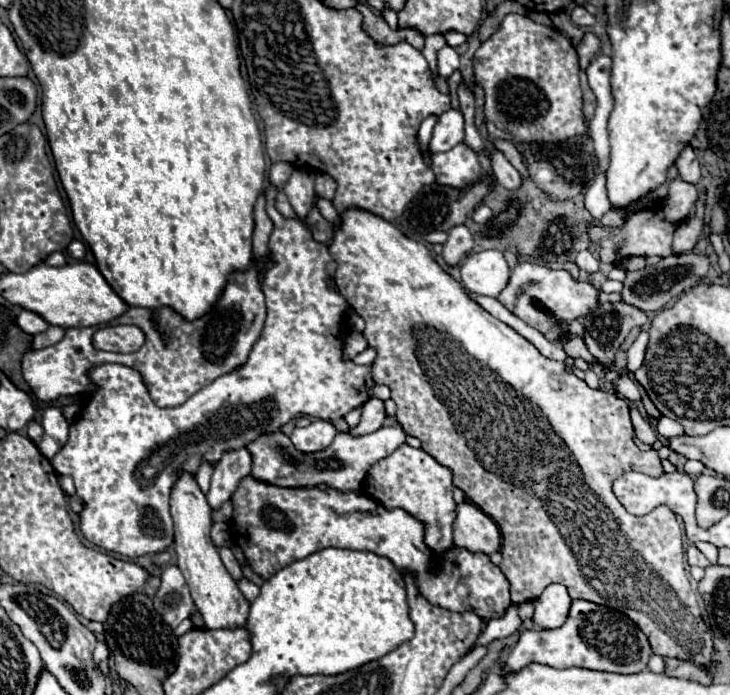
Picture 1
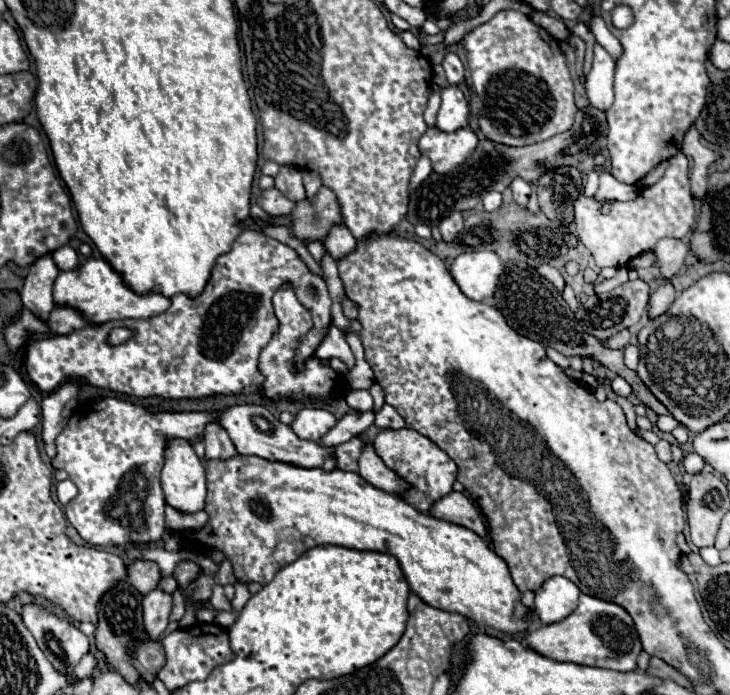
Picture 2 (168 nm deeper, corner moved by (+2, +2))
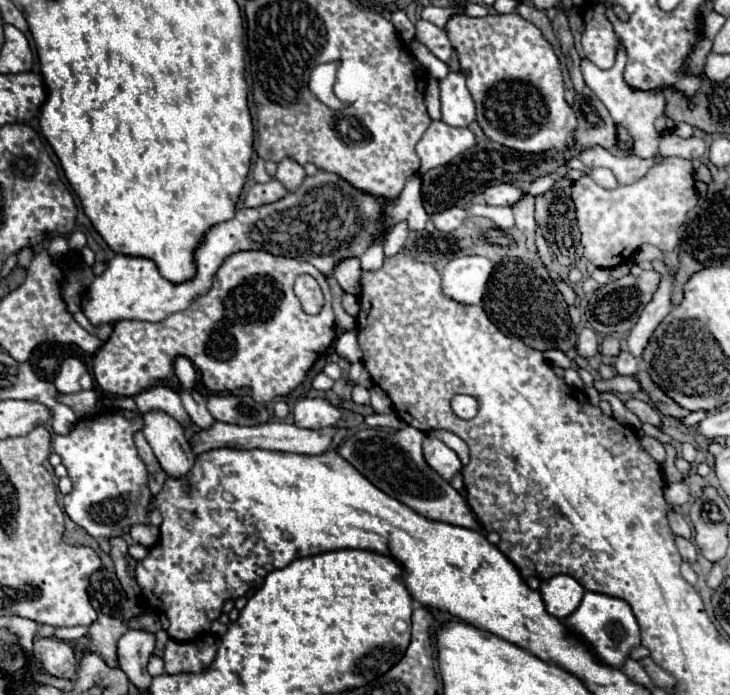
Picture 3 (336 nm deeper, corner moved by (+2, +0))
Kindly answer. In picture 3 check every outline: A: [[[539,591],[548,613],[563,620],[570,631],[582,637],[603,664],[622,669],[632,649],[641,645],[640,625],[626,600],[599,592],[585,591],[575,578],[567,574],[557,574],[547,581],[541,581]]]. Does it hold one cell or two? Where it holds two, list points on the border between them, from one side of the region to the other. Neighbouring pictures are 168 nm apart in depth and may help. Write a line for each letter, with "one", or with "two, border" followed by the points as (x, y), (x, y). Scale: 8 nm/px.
A: two, border (585, 591), (576, 609), (563, 620)

